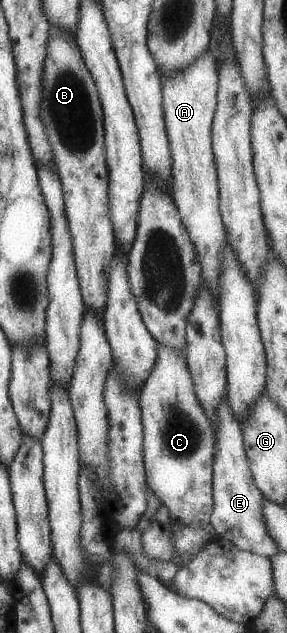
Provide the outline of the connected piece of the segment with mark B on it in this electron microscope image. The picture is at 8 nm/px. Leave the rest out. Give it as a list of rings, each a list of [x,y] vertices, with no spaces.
[[[48,23],[48,37],[46,37],[46,53],[44,53],[44,59],[42,59],[42,79],[40,79],[40,87],[42,87],[42,91],[40,91],[42,99],[38,101],[38,117],[40,117],[40,123],[42,123],[44,131],[46,131],[48,145],[50,145],[50,151],[52,151],[52,163],[54,163],[55,171],[59,176],[61,184],[61,191],[64,199],[64,215],[66,215],[66,221],[68,221],[70,237],[72,237],[72,253],[74,253],[74,267],[76,267],[76,276],[78,277],[78,284],[80,285],[80,295],[82,295],[85,309],[90,309],[92,313],[96,313],[98,317],[102,317],[104,299],[106,299],[106,281],[108,281],[108,279],[106,279],[106,267],[110,265],[116,247],[114,227],[112,226],[112,221],[110,221],[110,213],[108,213],[108,169],[106,168],[106,161],[104,158],[102,109],[96,87],[92,77],[90,77],[90,73],[86,70],[80,51],[76,46],[76,43],[74,43],[73,36],[70,35],[68,31],[64,31],[64,29],[58,29],[58,27],[52,25],[52,23]]]

